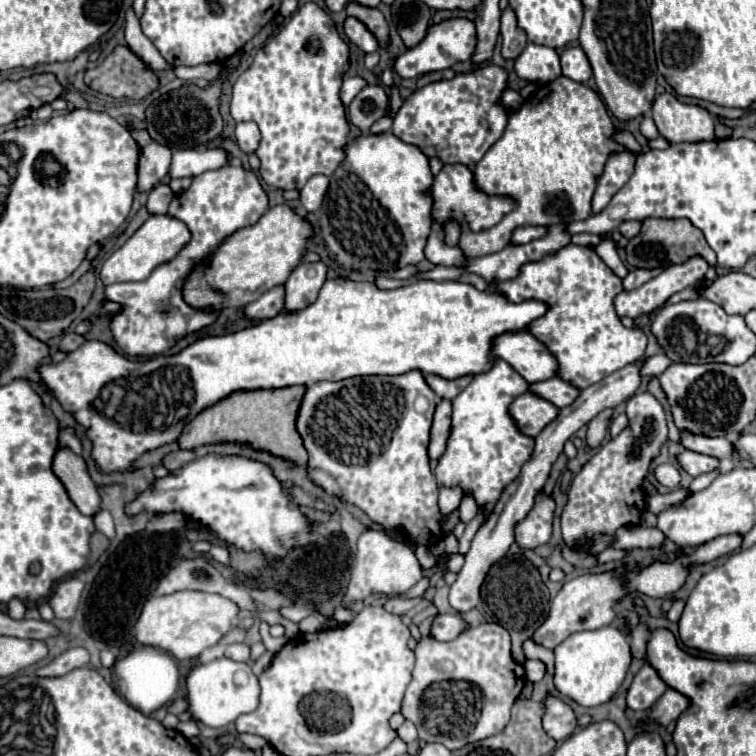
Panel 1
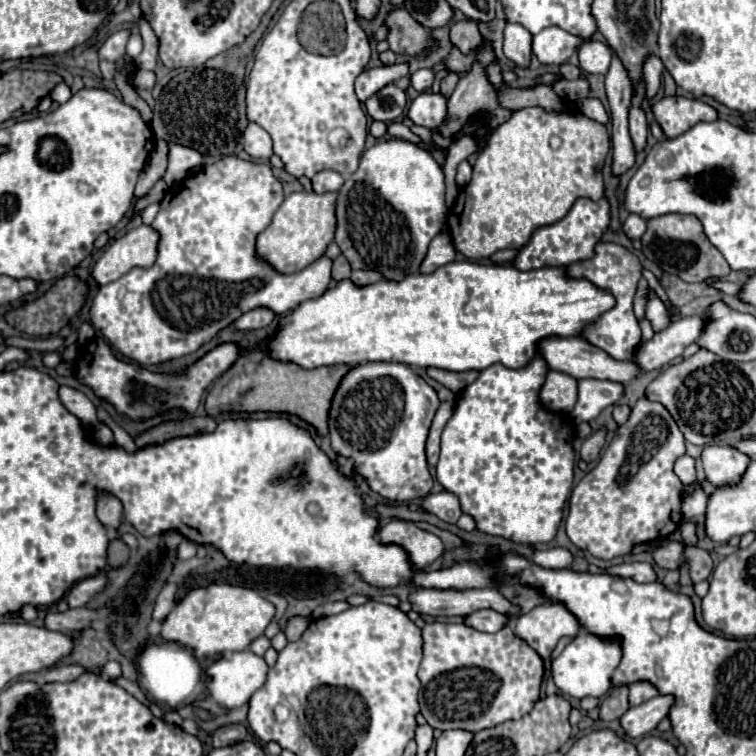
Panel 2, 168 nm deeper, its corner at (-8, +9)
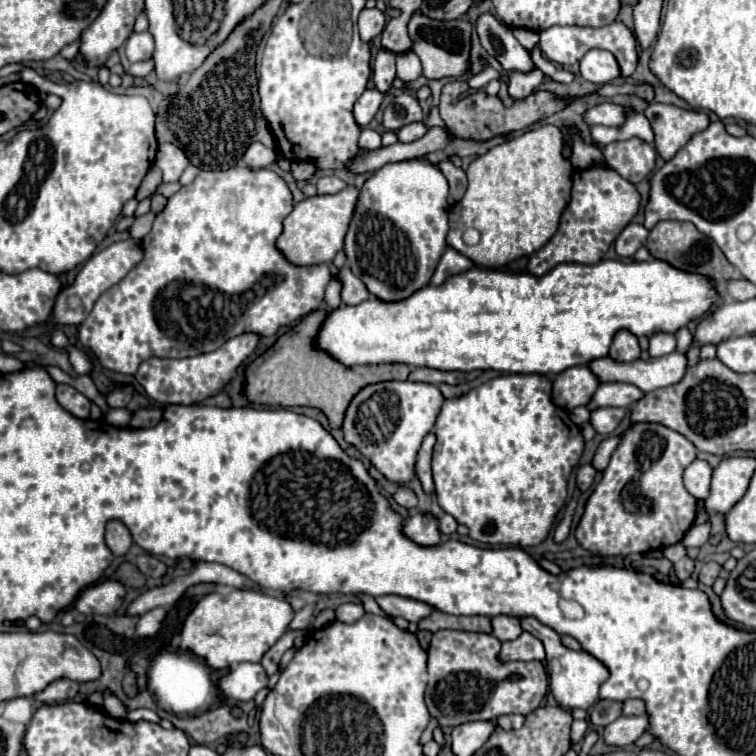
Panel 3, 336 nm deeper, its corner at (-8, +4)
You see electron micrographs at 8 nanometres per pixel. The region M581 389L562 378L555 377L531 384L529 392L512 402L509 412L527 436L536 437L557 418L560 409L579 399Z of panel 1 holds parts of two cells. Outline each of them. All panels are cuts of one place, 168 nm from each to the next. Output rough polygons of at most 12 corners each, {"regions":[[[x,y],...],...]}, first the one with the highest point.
{"regions":[[[559,377],[529,391],[561,409],[579,399],[579,387]],[[529,391],[509,412],[524,434],[536,437],[560,409]]]}

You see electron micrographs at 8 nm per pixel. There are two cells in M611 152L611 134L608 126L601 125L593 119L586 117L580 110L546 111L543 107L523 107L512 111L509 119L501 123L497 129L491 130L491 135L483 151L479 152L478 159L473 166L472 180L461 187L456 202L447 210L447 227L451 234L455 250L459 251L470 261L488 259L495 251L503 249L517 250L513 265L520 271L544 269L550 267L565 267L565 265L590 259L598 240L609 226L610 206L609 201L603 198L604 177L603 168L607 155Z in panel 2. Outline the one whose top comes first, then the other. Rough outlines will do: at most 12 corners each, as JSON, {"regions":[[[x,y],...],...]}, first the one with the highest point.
{"regions":[[[512,111],[447,210],[475,262],[603,199],[609,127]],[[580,198],[517,249],[520,271],[590,259],[609,201]]]}

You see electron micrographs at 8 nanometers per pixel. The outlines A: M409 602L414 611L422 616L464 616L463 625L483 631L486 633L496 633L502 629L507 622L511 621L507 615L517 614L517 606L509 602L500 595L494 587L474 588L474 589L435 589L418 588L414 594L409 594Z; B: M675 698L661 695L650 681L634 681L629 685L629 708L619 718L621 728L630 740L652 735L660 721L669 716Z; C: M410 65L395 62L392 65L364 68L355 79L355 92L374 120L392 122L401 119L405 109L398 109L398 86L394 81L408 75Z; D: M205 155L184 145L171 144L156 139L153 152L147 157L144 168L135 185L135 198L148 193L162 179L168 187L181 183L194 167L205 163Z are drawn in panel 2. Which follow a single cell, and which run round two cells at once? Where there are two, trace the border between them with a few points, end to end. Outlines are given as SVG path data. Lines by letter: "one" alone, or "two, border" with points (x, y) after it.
A: two, border (507, 614), (491, 608), (480, 608), (463, 615)
B: two, border (659, 694), (639, 704), (629, 706)
C: two, border (392, 82), (385, 84), (363, 102)
D: two, border (170, 145), (167, 153), (167, 166), (163, 172), (163, 177)

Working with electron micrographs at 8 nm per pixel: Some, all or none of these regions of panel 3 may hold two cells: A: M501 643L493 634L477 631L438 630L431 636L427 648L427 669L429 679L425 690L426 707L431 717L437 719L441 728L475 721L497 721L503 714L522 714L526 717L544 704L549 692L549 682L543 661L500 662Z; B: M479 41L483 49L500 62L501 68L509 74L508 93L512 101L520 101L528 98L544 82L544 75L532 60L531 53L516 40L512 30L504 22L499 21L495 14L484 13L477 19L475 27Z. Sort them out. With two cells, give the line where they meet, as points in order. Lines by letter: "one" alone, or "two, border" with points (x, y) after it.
A: one
B: two, border (537, 67), (526, 72), (514, 70), (509, 75)

